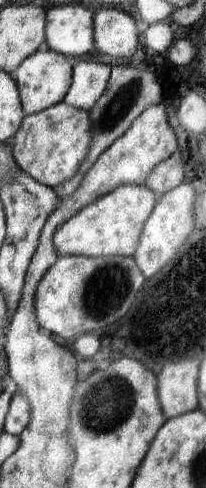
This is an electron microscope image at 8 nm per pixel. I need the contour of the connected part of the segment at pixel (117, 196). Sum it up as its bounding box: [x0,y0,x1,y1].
[53,184,158,257]

